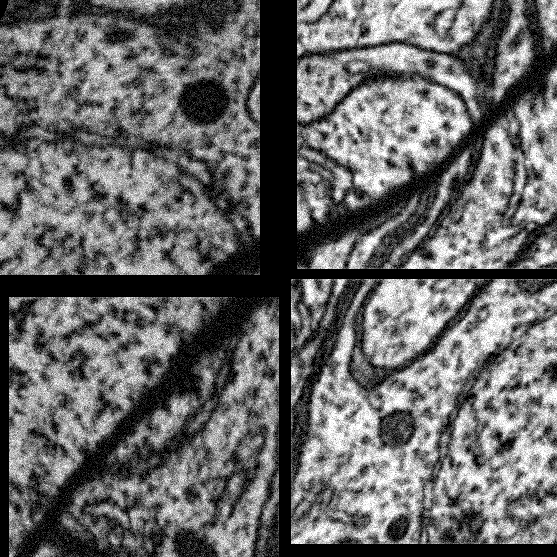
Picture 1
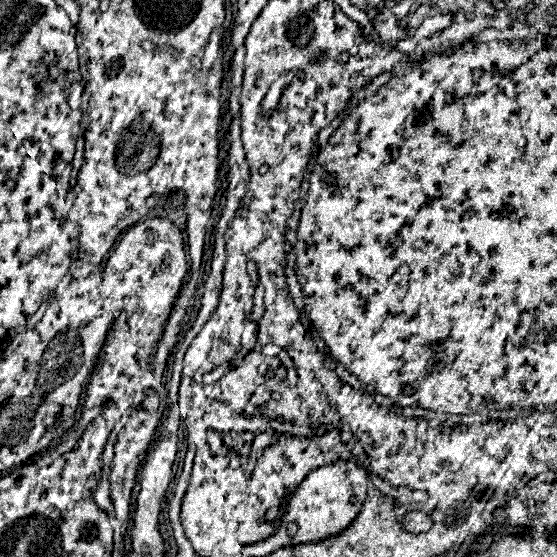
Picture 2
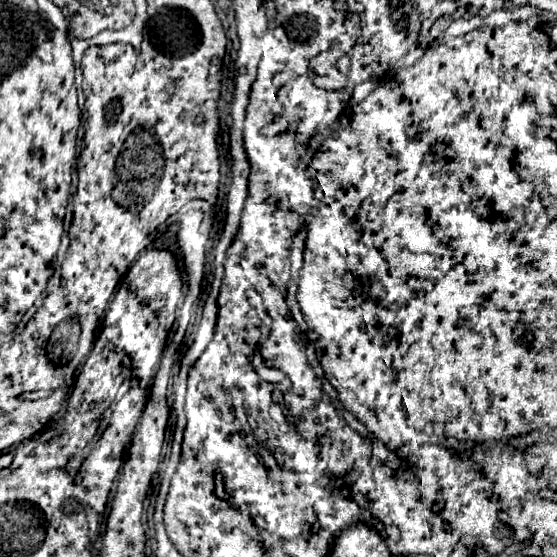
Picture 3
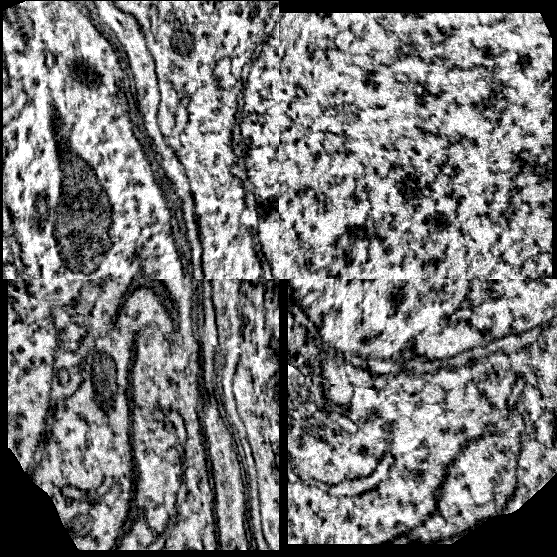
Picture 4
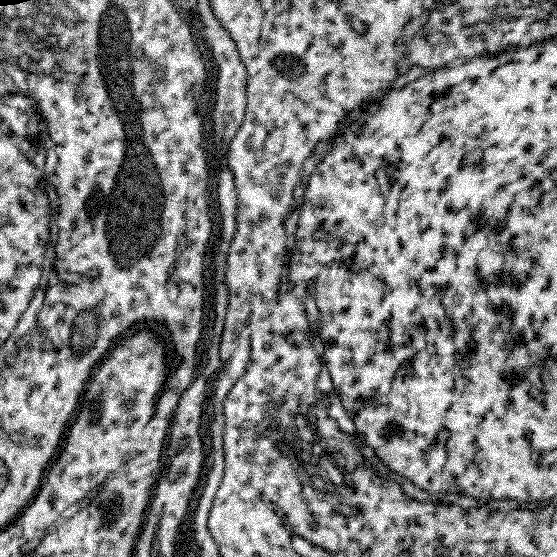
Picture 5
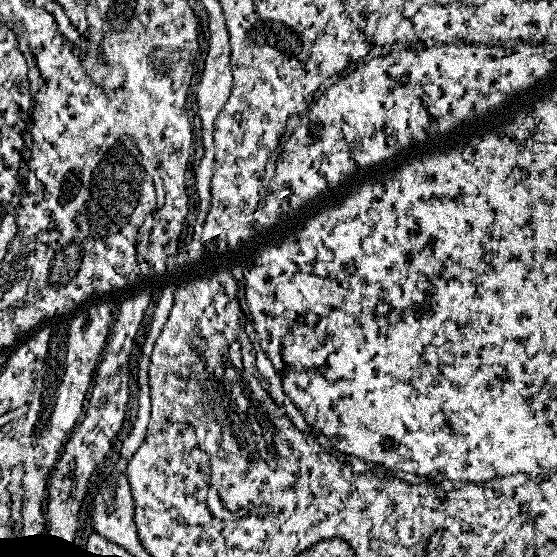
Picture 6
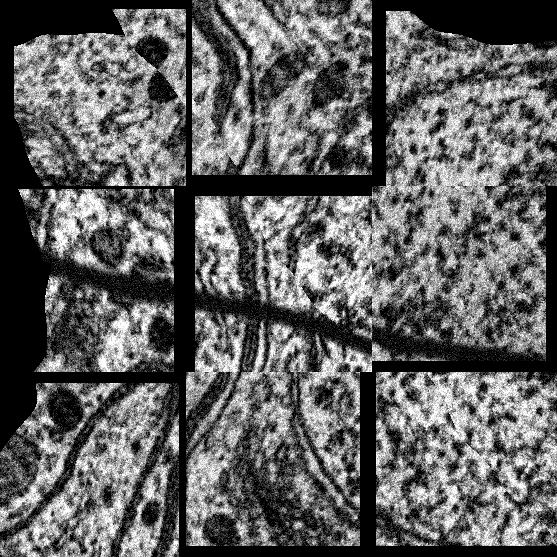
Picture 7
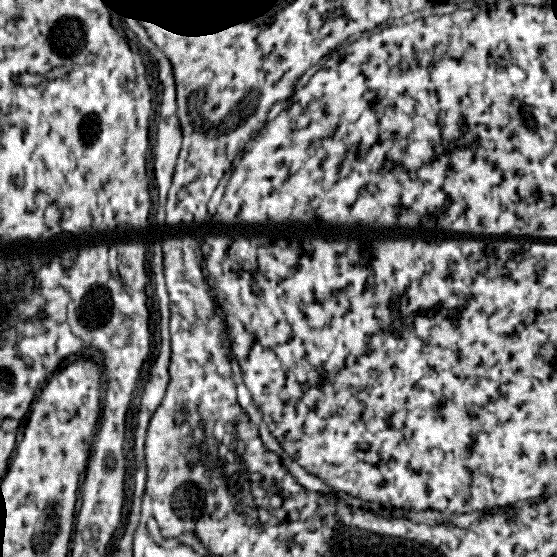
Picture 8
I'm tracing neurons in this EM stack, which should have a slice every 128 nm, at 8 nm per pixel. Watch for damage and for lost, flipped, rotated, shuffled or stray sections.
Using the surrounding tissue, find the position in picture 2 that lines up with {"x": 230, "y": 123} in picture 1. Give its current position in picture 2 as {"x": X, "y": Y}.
{"x": 382, "y": 439}

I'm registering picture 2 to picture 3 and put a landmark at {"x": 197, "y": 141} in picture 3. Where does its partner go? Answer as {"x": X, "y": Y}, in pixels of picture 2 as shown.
{"x": 190, "y": 117}

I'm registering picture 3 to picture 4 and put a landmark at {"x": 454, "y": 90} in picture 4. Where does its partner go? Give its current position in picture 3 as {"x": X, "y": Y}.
{"x": 543, "y": 177}

